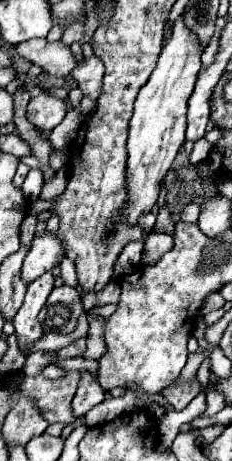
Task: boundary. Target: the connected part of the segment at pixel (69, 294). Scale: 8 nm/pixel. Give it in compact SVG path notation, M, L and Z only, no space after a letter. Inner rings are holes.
M54 287L44 309L40 311L40 323L44 325L44 333L72 333L78 325L78 317L82 315L82 311L84 305L74 287Z

